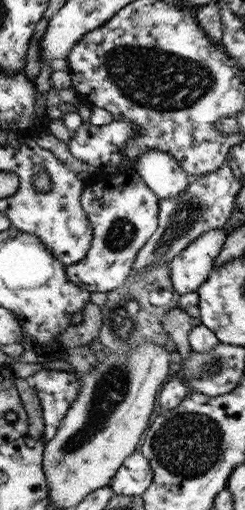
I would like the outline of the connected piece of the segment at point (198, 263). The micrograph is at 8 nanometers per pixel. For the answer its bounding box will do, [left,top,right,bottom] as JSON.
[170,228,226,295]

